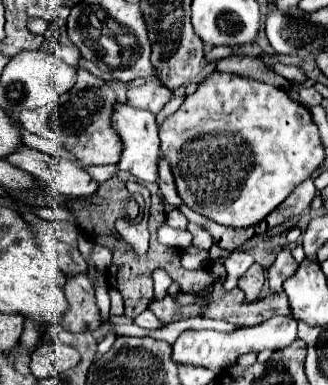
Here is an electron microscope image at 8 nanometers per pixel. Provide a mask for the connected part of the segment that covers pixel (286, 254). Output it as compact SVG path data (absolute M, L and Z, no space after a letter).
M283 249L283 251L277 255L275 263L267 269L267 279L269 279L271 291L283 291L283 281L289 279L289 277L297 271L297 267L299 267L299 265L297 265L295 259L291 257L291 251L289 251L289 249Z

